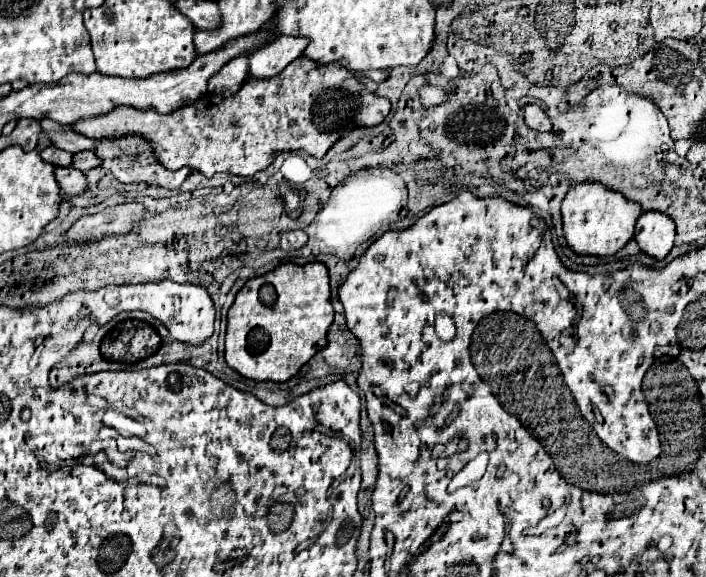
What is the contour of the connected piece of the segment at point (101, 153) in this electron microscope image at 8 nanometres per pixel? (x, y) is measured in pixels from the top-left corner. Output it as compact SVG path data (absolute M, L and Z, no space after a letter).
M122 135L122 137L114 137L114 139L108 139L108 137L96 139L94 153L102 161L100 167L104 171L112 173L122 183L146 183L146 185L160 185L160 187L166 187L166 189L176 189L176 187L180 187L180 183L190 173L190 167L182 167L178 171L164 169L164 165L160 165L160 161L156 159L154 149L150 147L150 143L144 141L144 137L140 137L140 135Z

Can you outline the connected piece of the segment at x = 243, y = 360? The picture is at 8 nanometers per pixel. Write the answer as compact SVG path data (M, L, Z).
M284 263L266 275L250 279L238 291L236 301L228 311L226 363L254 381L286 381L324 349L332 319L334 311L326 265Z

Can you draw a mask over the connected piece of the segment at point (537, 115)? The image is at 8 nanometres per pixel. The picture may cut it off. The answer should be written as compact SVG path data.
M528 103L524 109L524 123L530 127L530 129L536 129L536 131L550 131L550 119L548 115L544 113L544 109L540 105L534 105L534 103Z

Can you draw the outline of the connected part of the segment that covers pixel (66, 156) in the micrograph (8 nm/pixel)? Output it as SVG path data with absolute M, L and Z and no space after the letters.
M46 147L44 151L40 151L40 157L46 161L46 163L52 163L52 165L70 165L70 161L72 161L72 153L66 153L66 151L62 151L62 149L58 149L58 147Z

